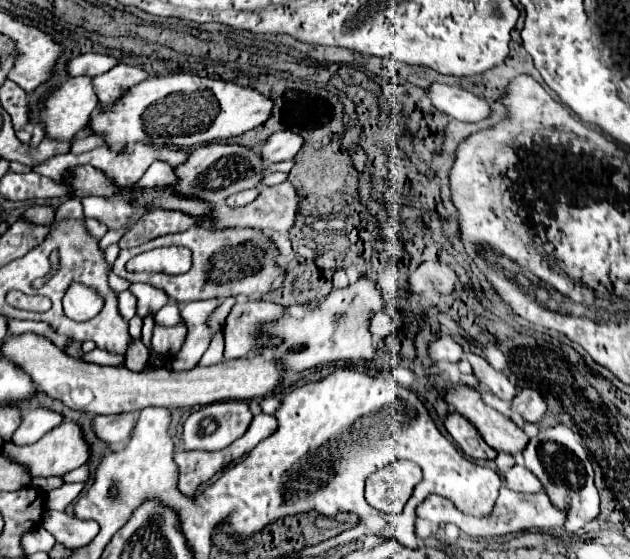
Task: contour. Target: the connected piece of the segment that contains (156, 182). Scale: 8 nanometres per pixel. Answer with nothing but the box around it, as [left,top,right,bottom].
[124,160,177,188]

